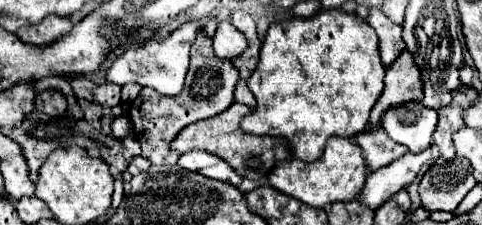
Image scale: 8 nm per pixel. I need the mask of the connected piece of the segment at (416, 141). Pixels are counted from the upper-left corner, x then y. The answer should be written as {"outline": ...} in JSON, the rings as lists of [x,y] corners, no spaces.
{"outline":[[[407,102],[389,110],[389,114],[383,116],[381,126],[395,142],[417,154],[431,144],[437,126],[437,112],[425,108],[421,102]]]}

